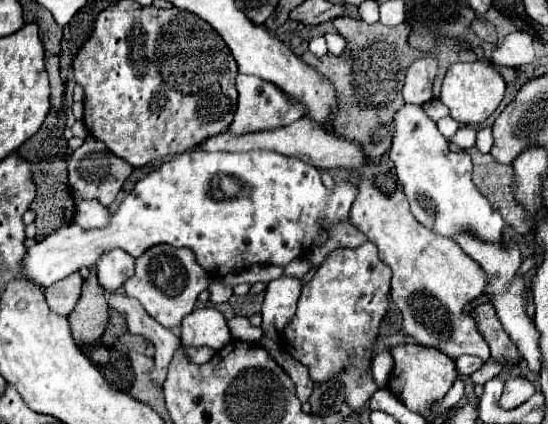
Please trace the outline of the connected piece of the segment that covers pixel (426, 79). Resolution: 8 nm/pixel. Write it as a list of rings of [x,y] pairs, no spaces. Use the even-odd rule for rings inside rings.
[[[422,57],[408,67],[404,89],[402,89],[406,103],[422,105],[434,97],[432,83],[436,77],[436,67],[438,67],[438,63],[434,57]]]

